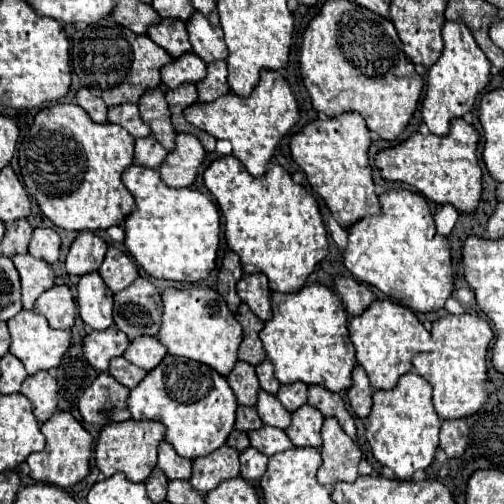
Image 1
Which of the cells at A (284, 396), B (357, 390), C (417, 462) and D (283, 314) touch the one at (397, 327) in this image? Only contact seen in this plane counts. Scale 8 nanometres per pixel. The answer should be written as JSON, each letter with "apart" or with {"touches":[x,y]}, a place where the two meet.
{"A":"apart","B":{"touches":[367,376]},"C":{"touches":[395,384]},"D":{"touches":[351,341]}}

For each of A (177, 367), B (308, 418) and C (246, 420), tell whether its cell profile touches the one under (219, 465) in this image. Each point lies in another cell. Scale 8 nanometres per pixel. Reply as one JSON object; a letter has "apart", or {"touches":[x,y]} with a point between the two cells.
{"A":{"touches":[209,453]},"B":"apart","C":"apart"}

